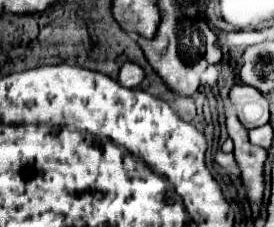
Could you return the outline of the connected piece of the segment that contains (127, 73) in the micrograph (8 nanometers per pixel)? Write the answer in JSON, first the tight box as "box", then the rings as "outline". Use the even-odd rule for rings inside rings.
{"box":[118,63,144,89],"outline":[[[126,63],[122,69],[120,69],[120,73],[118,73],[118,83],[122,85],[122,87],[128,87],[128,89],[132,89],[132,87],[138,87],[138,83],[144,79],[144,71],[138,67],[138,65],[134,65],[134,63]]]}

